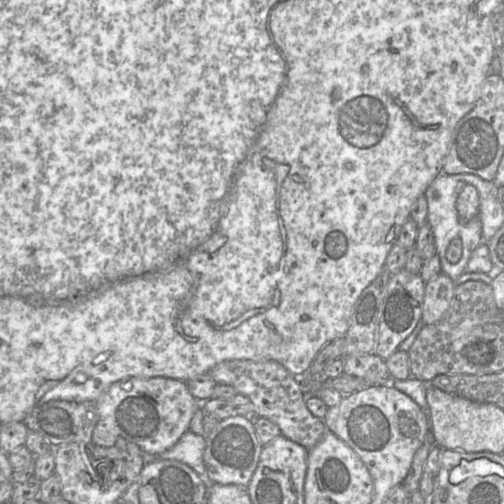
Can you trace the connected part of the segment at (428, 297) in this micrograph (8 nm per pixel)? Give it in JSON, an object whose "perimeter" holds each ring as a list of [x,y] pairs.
{"perimeter":[[[445,273],[425,283],[425,295],[421,320],[424,325],[431,325],[441,320],[450,307],[455,282]]]}

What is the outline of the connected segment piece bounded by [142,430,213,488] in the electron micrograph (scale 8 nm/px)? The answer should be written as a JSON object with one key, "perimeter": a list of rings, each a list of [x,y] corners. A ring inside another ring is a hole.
{"perimeter":[[[188,430],[168,450],[156,454],[142,452],[142,457],[144,464],[158,460],[176,460],[185,463],[200,475],[207,487],[210,488],[213,482],[207,475],[203,461],[205,446],[206,439],[203,436]]]}

